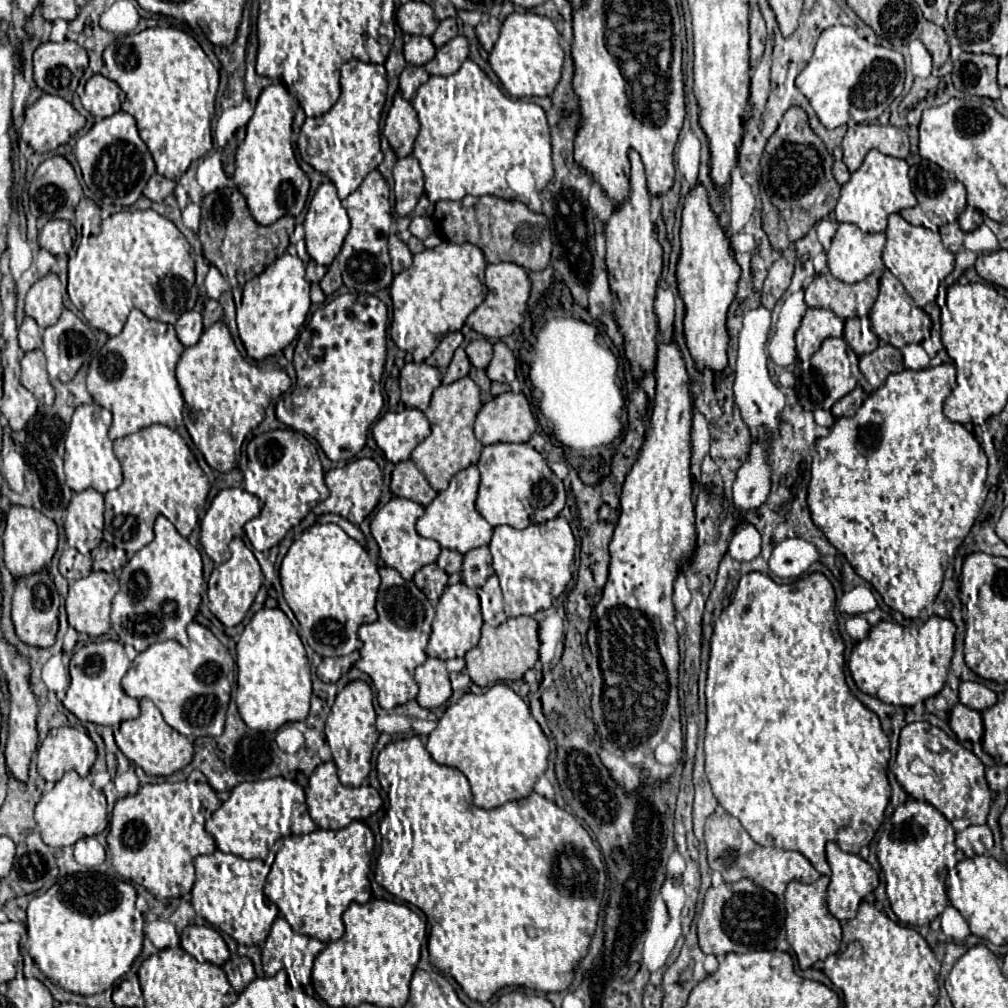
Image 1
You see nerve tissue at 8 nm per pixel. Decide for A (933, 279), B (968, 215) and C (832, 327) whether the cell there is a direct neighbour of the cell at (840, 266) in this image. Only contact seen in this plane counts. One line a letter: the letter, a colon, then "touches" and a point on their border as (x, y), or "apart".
A: touches (883, 250)
B: apart
C: apart

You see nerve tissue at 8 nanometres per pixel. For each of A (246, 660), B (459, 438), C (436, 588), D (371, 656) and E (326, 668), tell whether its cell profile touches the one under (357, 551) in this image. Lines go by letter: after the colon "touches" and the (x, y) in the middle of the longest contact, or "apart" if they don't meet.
A: touches (303, 640)
B: apart
C: apart
D: touches (375, 609)
E: touches (341, 655)

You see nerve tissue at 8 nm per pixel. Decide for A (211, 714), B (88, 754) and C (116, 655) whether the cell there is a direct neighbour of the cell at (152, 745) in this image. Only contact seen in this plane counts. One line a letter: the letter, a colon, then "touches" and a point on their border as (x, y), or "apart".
A: touches (165, 719)
B: apart
C: touches (130, 719)

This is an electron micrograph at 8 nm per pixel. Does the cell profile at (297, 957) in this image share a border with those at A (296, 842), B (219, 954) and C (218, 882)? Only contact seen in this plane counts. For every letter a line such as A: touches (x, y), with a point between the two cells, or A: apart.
A: touches (293, 929)
B: apart
C: touches (269, 930)

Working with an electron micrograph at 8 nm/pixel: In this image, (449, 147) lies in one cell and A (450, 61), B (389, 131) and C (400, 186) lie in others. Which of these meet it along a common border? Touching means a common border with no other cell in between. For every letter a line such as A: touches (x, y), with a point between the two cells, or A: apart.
A: touches (452, 73)
B: touches (418, 122)
C: touches (421, 171)

